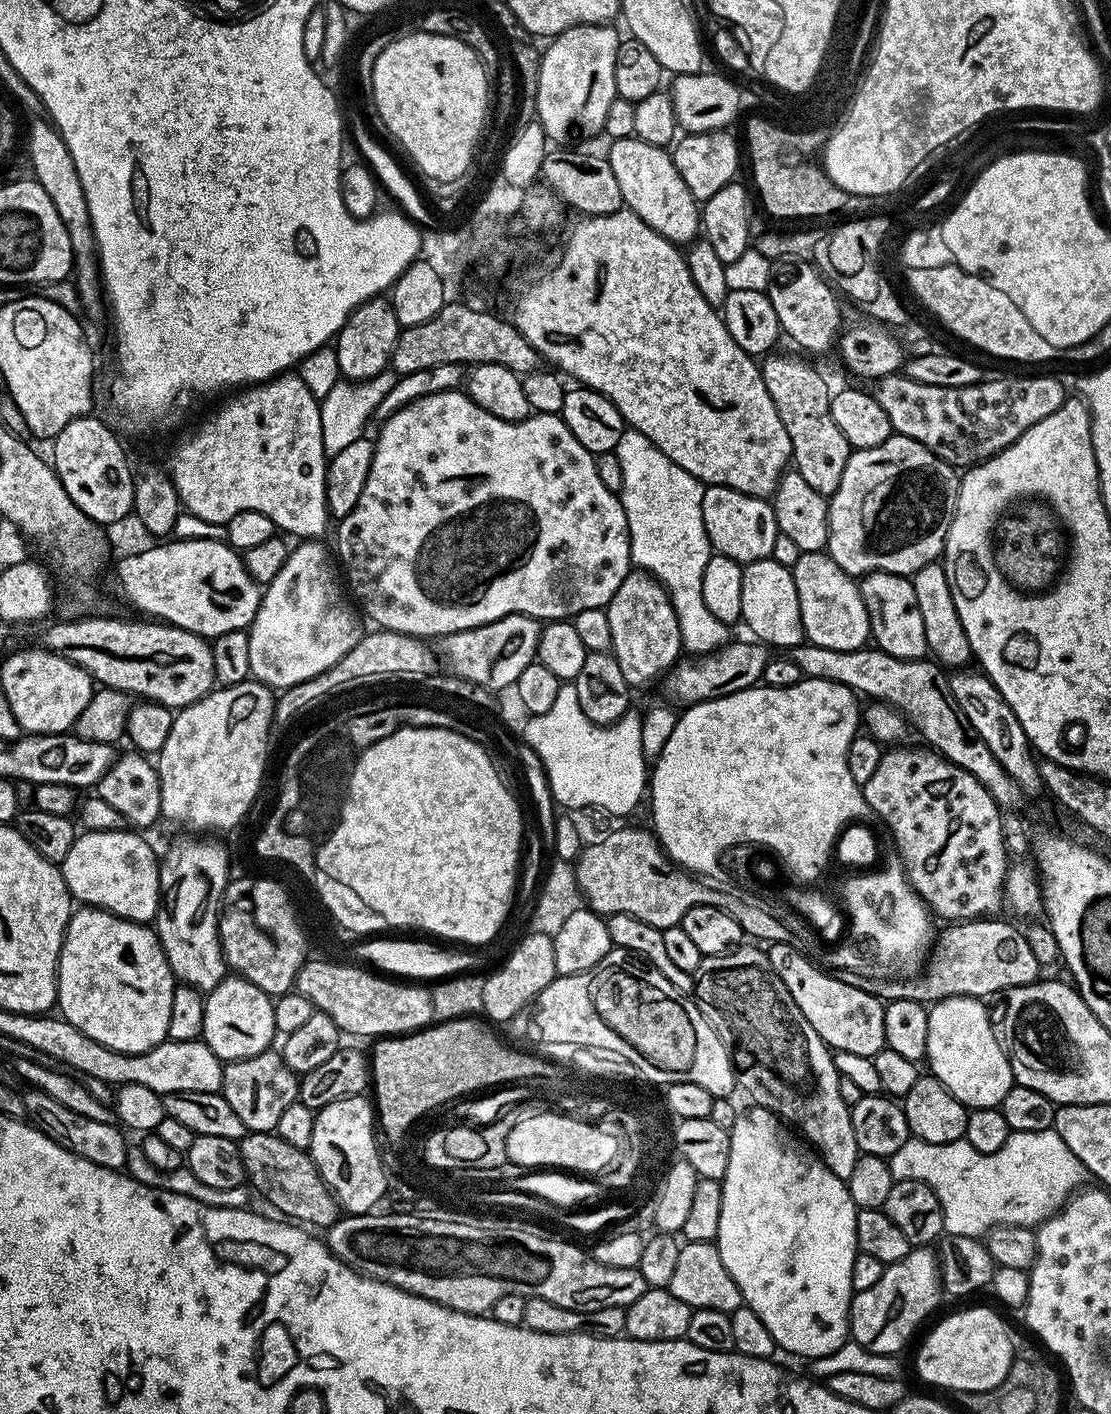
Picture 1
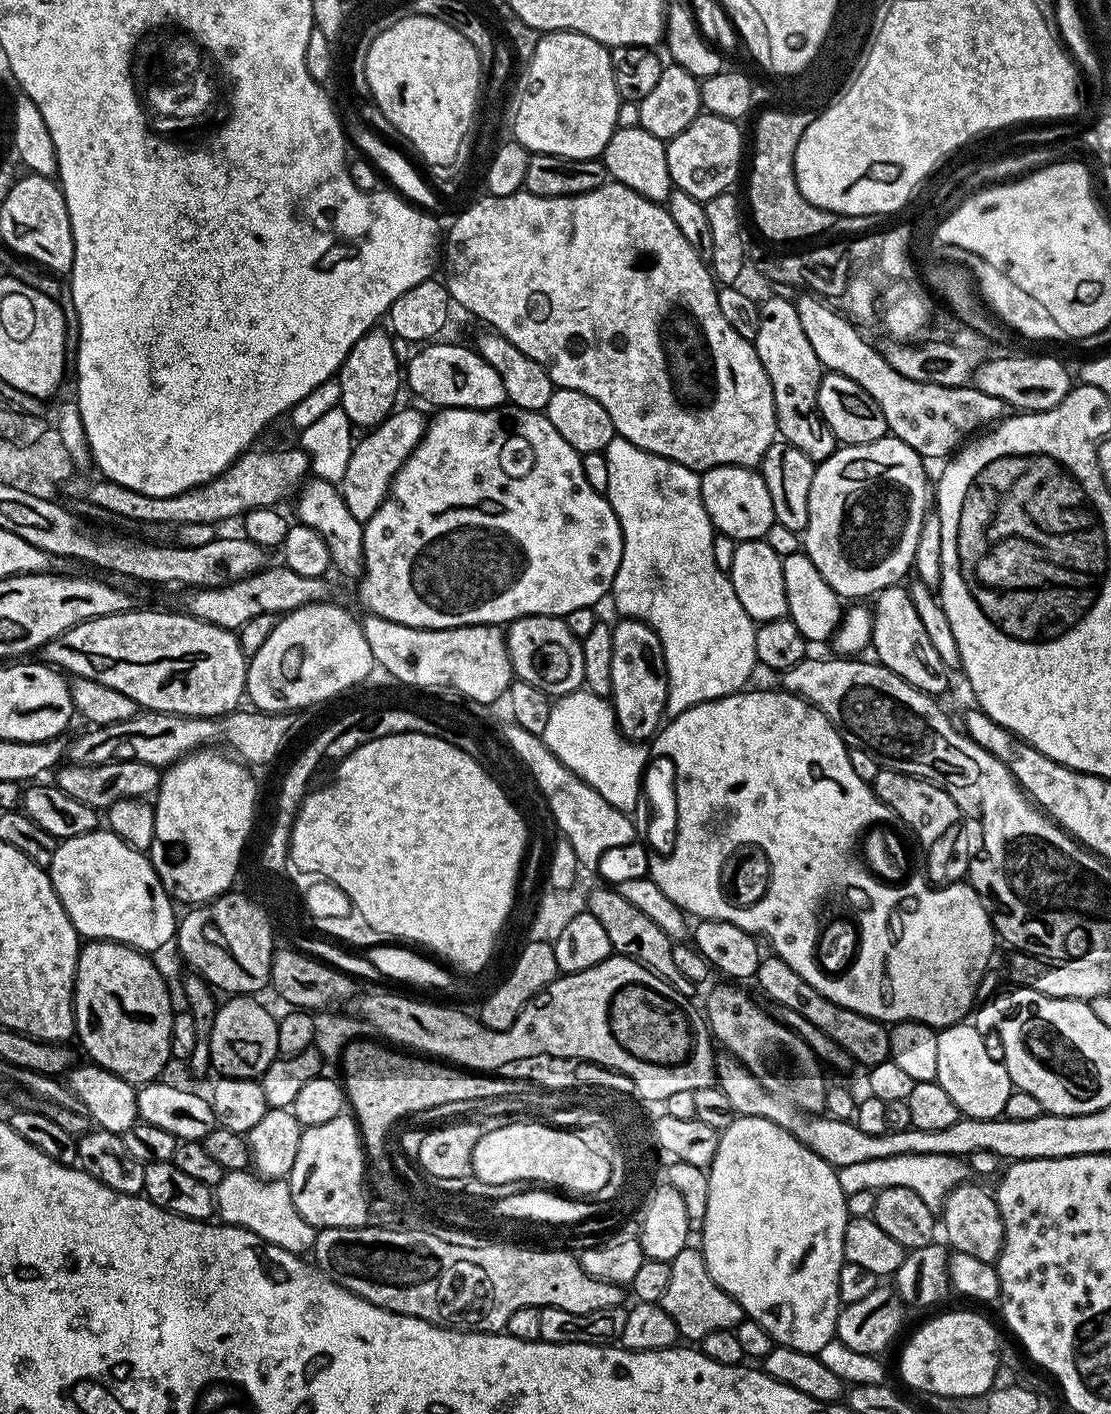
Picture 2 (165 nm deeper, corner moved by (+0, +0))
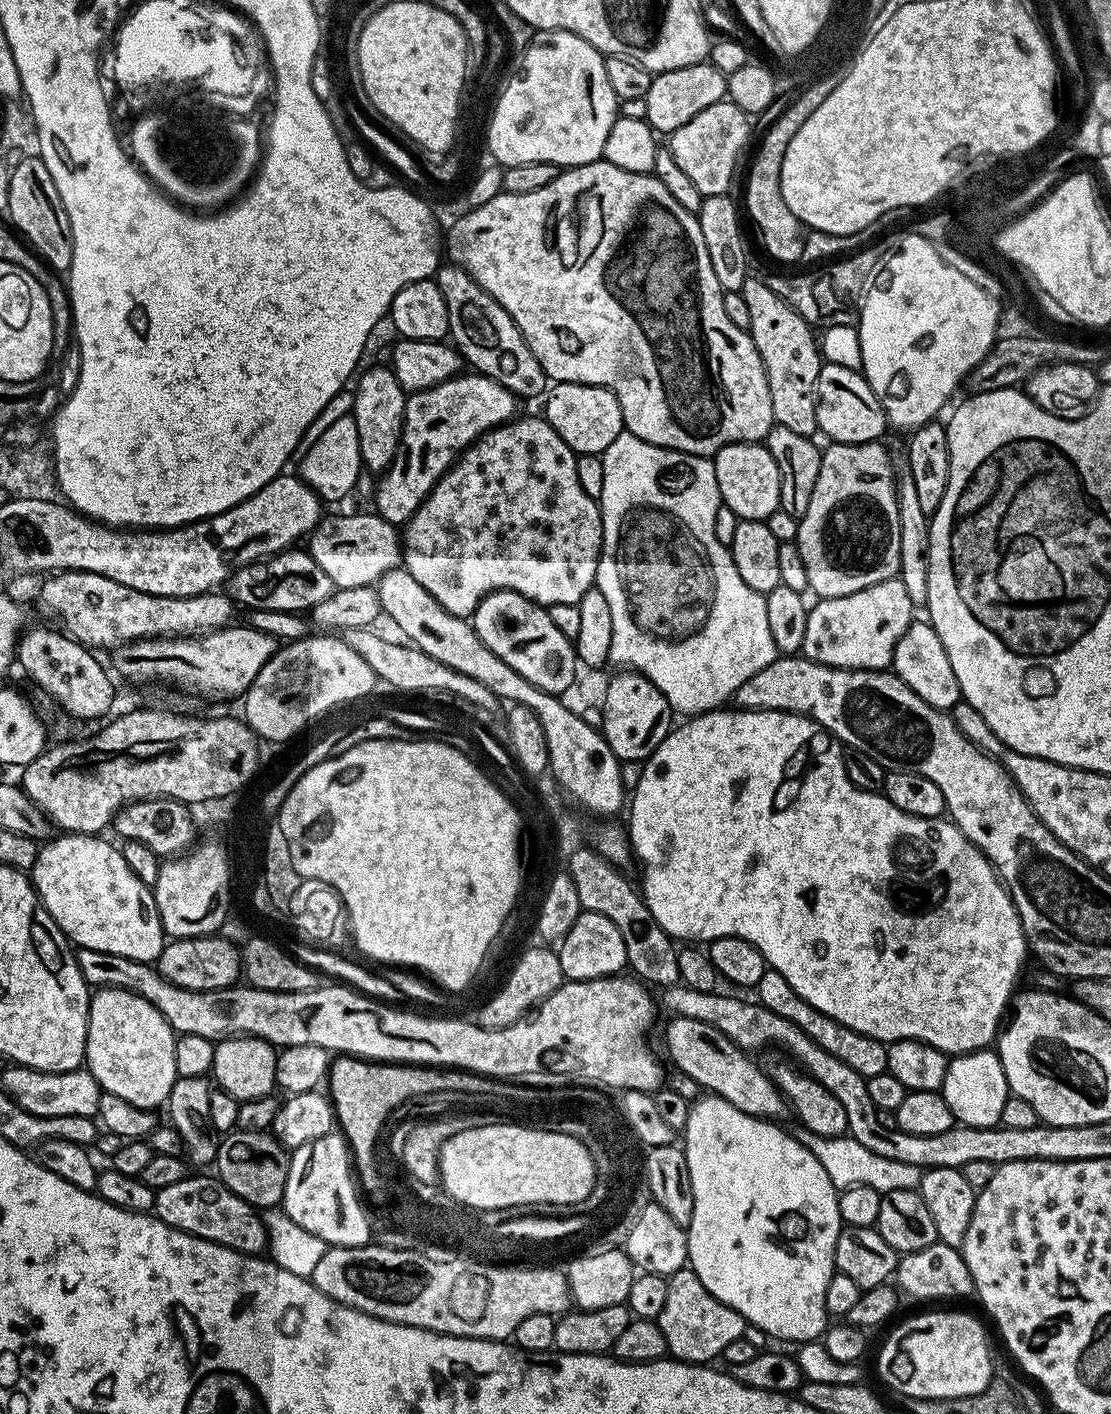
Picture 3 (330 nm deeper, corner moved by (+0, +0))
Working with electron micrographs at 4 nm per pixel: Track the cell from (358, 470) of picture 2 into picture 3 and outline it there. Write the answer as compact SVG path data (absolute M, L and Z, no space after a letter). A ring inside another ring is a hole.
M461 374L453 380L442 382L433 388L411 393L404 402L404 428L400 431L400 448L392 459L390 467L379 477L380 485L376 488L375 515L397 526L407 525L408 519L420 509L422 502L432 493L432 487L444 477L444 473L460 458L460 453L468 449L479 436L491 428L506 424L517 415L517 397L509 388L504 388L488 376L479 374Z

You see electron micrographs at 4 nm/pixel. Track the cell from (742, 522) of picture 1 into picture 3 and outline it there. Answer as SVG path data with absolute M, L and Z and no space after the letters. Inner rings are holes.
M763 443L726 446L716 452L712 465L718 478L718 490L723 507L734 510L734 514L740 520L766 522L770 514L780 511L778 462L774 462L770 450Z

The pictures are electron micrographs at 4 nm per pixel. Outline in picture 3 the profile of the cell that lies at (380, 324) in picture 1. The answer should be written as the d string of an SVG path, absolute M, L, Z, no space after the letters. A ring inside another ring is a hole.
M391 367L368 368L359 373L355 381L350 415L358 426L358 445L361 447L361 462L365 469L383 474L392 464L400 448L400 431L404 428L404 402L406 393L393 374Z

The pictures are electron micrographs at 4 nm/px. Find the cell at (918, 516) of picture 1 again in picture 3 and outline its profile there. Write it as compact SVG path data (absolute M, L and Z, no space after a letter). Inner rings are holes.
M873 442L871 444L837 444L829 443L823 449L820 457L820 469L818 470L818 482L814 486L814 494L810 494L810 506L806 506L806 514L799 517L800 529L795 538L795 545L802 554L802 562L806 562L806 578L809 589L820 598L838 598L846 594L854 594L858 590L866 590L866 586L874 586L883 580L893 579L900 570L900 514L898 502L896 501L897 477L892 476L892 460L888 452L883 448L883 443Z

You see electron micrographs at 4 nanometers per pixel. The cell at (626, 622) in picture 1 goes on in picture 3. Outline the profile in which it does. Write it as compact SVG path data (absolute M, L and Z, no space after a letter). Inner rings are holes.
M620 670L608 681L602 707L604 741L621 762L643 762L658 750L658 746L674 727L674 713L670 702L641 672Z

